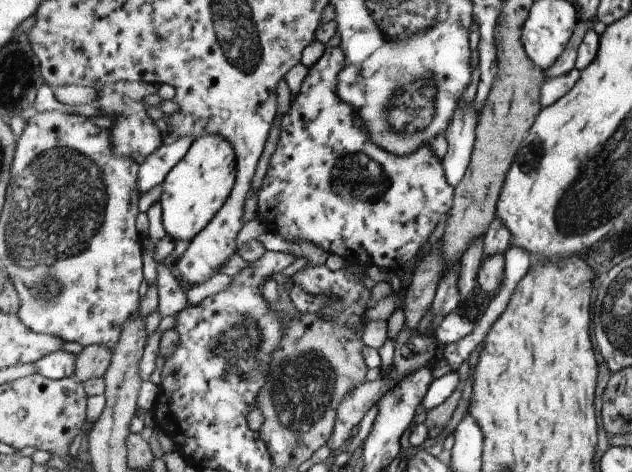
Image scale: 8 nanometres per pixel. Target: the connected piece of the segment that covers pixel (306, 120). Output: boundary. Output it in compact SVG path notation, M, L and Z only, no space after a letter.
M338 45L336 47L327 46L321 60L315 66L308 69L300 91L294 98L289 111L281 120L275 152L270 158L267 172L259 188L261 192L257 192L259 193L259 214L263 214L263 218L267 218L267 216L271 216L271 207L273 207L275 226L277 226L278 232L288 241L303 240L310 242L329 252L329 254L341 256L345 260L345 263L356 263L363 268L377 265L381 268L388 269L389 272L395 272L399 268L403 268L403 264L409 262L421 250L421 246L429 240L429 236L437 228L439 220L453 208L456 187L447 180L443 160L437 157L437 154L433 152L428 143L423 143L411 154L399 156L397 153L389 152L386 148L372 141L370 130L363 123L359 123L354 106L344 101L338 93L340 74L345 67L346 54L341 46Z

